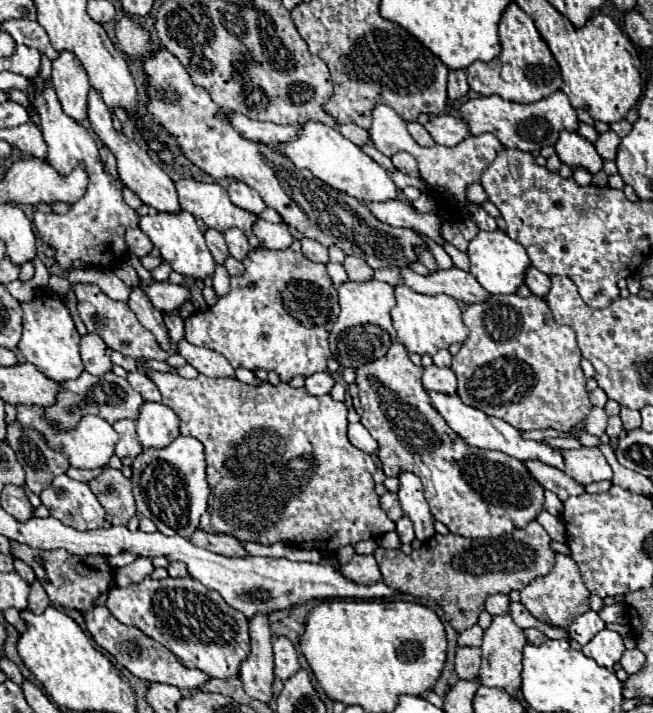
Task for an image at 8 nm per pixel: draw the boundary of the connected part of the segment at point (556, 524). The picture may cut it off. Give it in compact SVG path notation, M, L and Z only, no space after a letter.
M542 511L536 521L546 529L546 533L548 533L554 541L560 541L560 543L566 541L566 529L564 529L564 525L562 525L562 519L550 515L548 511Z

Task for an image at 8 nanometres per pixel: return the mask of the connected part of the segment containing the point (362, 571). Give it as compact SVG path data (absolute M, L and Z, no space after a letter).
M354 555L354 559L348 565L342 565L340 571L342 575L360 585L372 585L382 581L382 573L378 569L374 555Z

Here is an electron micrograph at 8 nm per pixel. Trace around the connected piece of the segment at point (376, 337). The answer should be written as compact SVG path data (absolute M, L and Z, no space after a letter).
M376 279L366 283L346 281L338 287L338 299L340 299L340 315L328 339L332 357L342 367L352 367L352 369L358 369L370 361L384 357L390 345L396 341L396 329L392 327L392 319L390 319L390 309L396 305L394 287Z

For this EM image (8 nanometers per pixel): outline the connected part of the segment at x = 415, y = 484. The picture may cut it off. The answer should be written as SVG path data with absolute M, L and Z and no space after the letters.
M402 471L400 473L400 505L406 513L406 517L414 523L414 531L416 531L416 539L418 541L428 541L436 531L434 531L434 517L430 513L428 501L424 499L424 489L420 479L414 473Z

